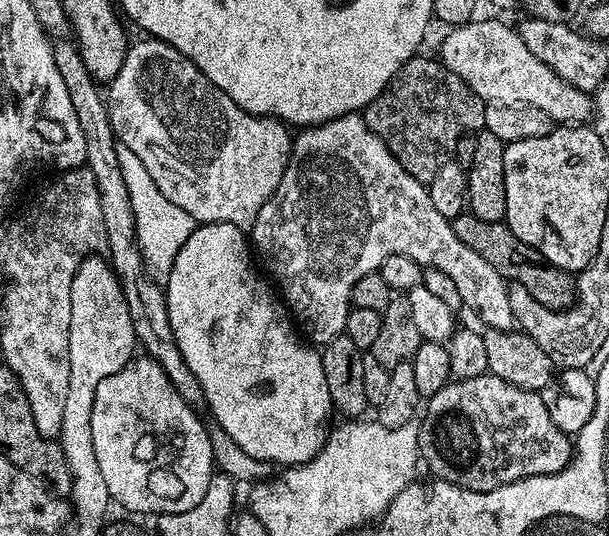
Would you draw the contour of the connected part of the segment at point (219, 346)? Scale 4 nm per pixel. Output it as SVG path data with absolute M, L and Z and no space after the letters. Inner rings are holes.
M199 224L188 235L188 243L180 247L164 283L168 319L184 363L192 367L192 375L203 388L205 406L210 407L215 423L230 436L231 443L254 461L271 461L277 467L303 465L314 460L328 436L326 420L332 414L328 379L324 379L321 352L303 340L279 294L272 285L270 290L269 284L252 256L243 226Z

